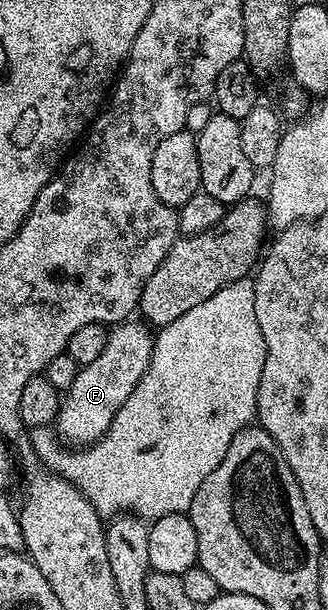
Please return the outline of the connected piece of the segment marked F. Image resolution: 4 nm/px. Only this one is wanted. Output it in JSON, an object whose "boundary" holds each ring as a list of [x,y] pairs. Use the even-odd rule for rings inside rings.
{"boundary":[[[131,317],[113,324],[109,333],[108,345],[104,345],[100,357],[96,357],[92,365],[81,368],[76,381],[72,381],[72,385],[64,393],[62,409],[56,420],[56,431],[63,440],[66,438],[70,442],[67,444],[95,443],[112,425],[120,405],[128,401],[132,389],[136,389],[140,377],[148,369],[148,361],[154,348],[154,335],[145,322]]]}

